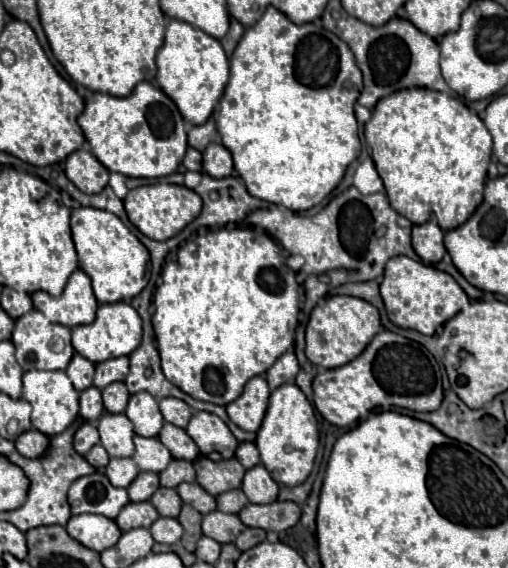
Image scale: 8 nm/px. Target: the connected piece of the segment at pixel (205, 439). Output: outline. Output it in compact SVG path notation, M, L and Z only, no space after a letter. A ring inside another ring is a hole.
M196 411L186 427L186 433L194 439L200 453L212 461L222 461L234 457L236 437L228 425L214 413Z

